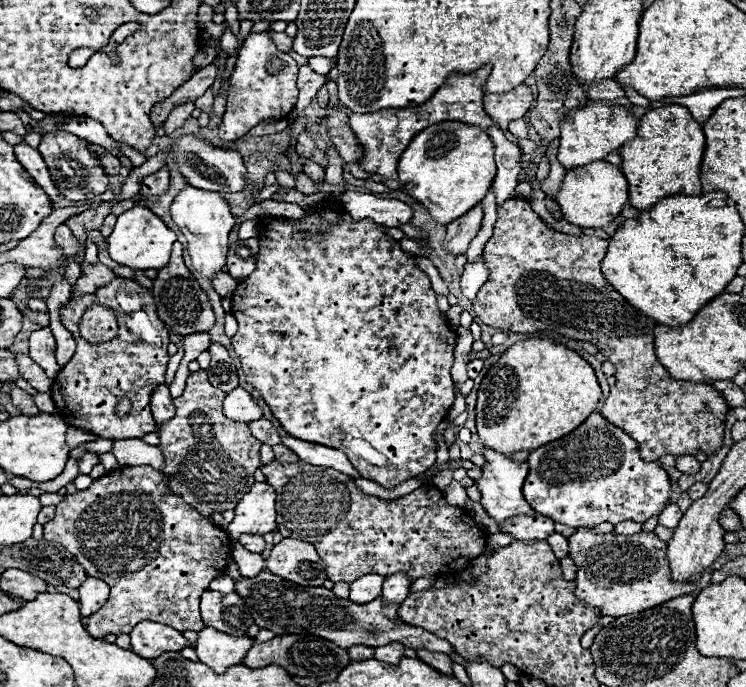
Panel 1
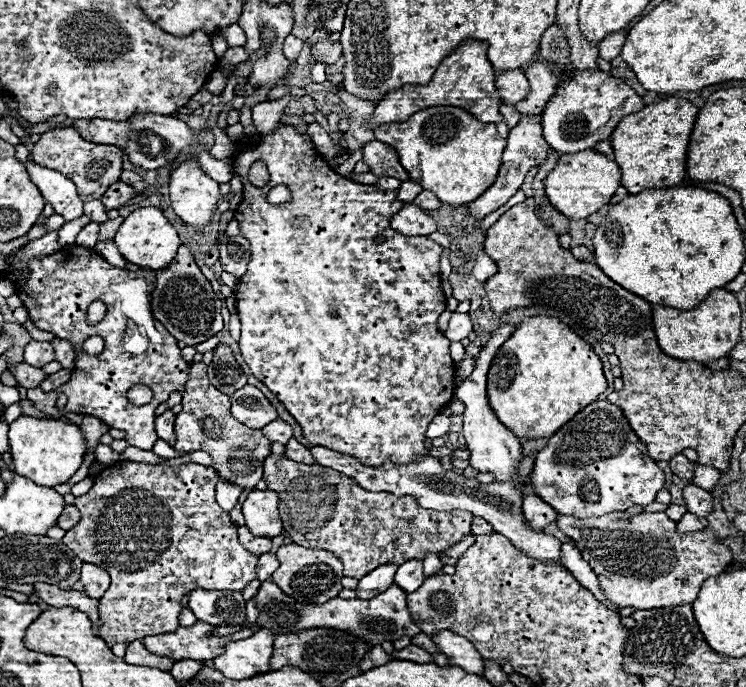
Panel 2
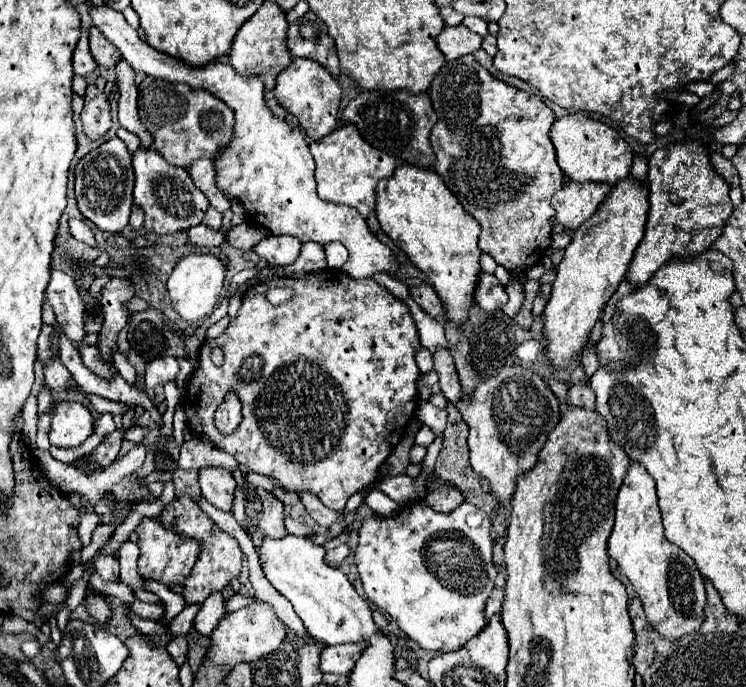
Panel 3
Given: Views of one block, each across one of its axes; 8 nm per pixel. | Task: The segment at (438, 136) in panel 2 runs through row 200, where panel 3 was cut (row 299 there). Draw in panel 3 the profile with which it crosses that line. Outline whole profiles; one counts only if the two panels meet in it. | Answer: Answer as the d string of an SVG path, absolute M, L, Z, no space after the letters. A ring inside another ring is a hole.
M412 164L398 166L390 178L380 180L376 186L376 216L380 228L430 278L446 306L446 316L464 322L464 310L472 306L472 290L480 272L480 226L450 194L444 180L434 170L422 170Z

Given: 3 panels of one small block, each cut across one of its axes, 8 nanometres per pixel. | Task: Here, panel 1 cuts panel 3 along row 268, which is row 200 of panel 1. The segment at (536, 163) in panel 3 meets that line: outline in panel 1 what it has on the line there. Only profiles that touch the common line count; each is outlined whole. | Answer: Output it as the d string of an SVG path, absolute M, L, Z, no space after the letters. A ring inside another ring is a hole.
M510 198L498 208L492 238L484 248L484 262L490 270L488 282L478 290L472 300L478 318L500 330L510 332L538 332L550 330L562 336L592 342L600 348L608 362L616 366L616 384L610 388L608 400L602 404L602 416L612 420L640 446L640 454L648 462L656 462L664 454L716 454L722 448L724 420L730 410L726 400L712 384L692 384L688 380L674 380L670 372L658 362L654 354L654 326L656 322L632 308L602 276L600 262L606 254L608 242L596 236L566 236L546 226L540 216L530 208L526 198Z

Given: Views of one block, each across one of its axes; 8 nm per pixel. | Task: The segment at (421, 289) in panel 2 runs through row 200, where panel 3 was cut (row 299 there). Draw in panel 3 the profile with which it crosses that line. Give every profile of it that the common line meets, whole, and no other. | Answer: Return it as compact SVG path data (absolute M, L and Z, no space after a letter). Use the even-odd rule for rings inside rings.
M326 268L326 270L320 270L316 274L308 274L308 276L300 278L300 280L294 280L294 278L276 278L276 280L254 284L242 296L242 306L240 306L236 318L230 320L230 326L218 338L214 338L212 342L208 342L208 344L204 344L200 348L198 368L194 370L192 378L188 380L186 400L184 400L184 408L186 408L186 416L188 416L188 426L192 426L194 434L198 434L202 438L208 438L214 446L218 446L220 450L232 454L240 464L250 466L250 470L254 470L258 474L264 474L268 478L276 478L286 490L290 490L290 492L310 490L328 508L342 510L352 494L370 488L378 480L380 470L382 470L386 458L392 454L392 450L396 448L396 444L404 438L406 426L408 426L410 418L414 418L414 412L416 412L416 406L418 406L418 402L414 402L418 398L416 380L420 378L420 370L418 370L416 360L414 360L414 354L416 354L418 346L420 346L420 338L418 338L416 324L414 324L414 320L410 316L408 306L400 298L396 298L386 286L378 284L374 278L354 280L348 274L344 274L342 270L330 270L330 268ZM282 286L292 286L294 288L294 296L288 302L280 304L280 306L270 304L268 298L266 298L266 290L268 288L282 288ZM216 346L220 346L224 350L224 364L222 366L214 366L212 360L210 360L210 352ZM228 390L234 390L238 394L238 398L240 398L240 404L242 404L242 422L240 422L240 426L232 434L222 434L216 428L216 424L214 424L214 412L216 412L218 404L222 402L222 398L224 398L224 394Z

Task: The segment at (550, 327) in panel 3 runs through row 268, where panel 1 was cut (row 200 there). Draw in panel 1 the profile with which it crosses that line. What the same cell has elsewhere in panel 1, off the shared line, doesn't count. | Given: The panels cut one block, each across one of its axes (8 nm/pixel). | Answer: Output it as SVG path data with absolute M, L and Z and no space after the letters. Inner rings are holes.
M596 160L592 164L586 164L584 168L566 170L556 202L560 204L566 222L584 228L604 228L620 214L622 206L628 202L628 180L618 166Z

